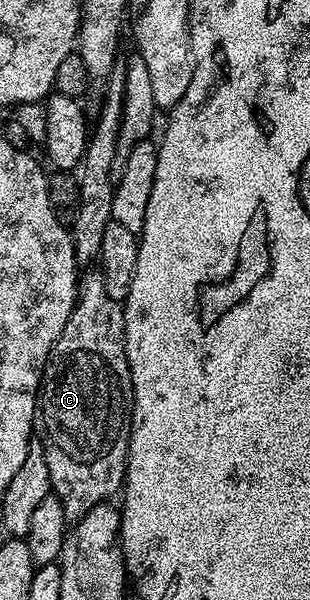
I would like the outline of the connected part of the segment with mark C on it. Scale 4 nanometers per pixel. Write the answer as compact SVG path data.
M89 269L85 274L88 275L85 278L83 275L66 328L62 328L62 336L54 344L44 366L34 423L35 433L42 440L46 468L50 468L52 493L62 500L62 508L72 524L86 516L90 508L107 503L111 499L108 497L123 487L132 431L132 377L124 347L124 308L106 292L104 276L99 269Z

